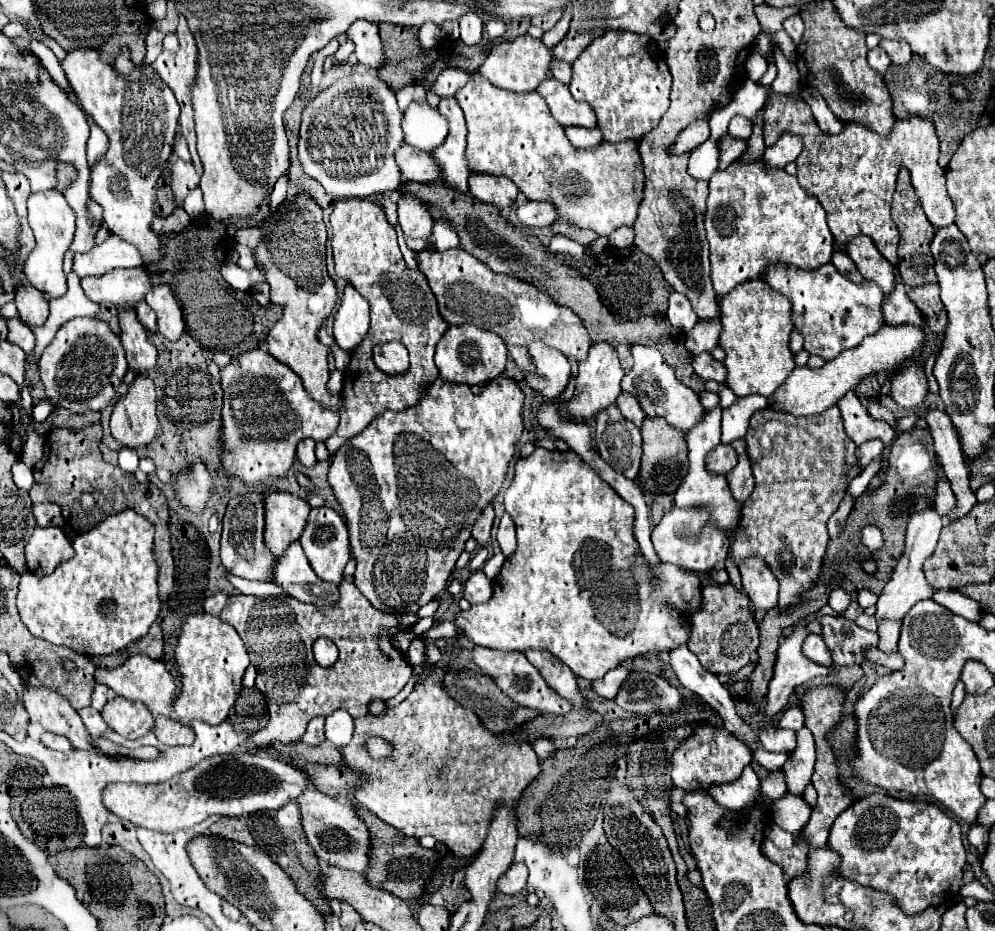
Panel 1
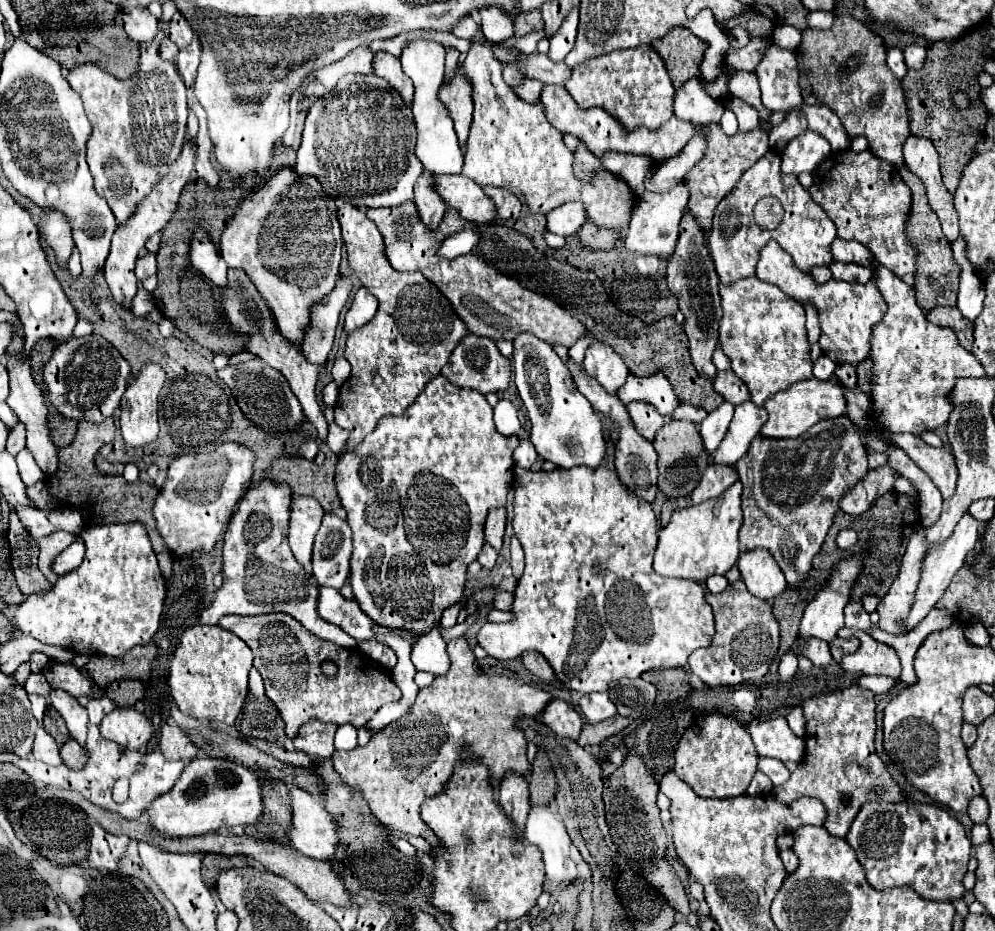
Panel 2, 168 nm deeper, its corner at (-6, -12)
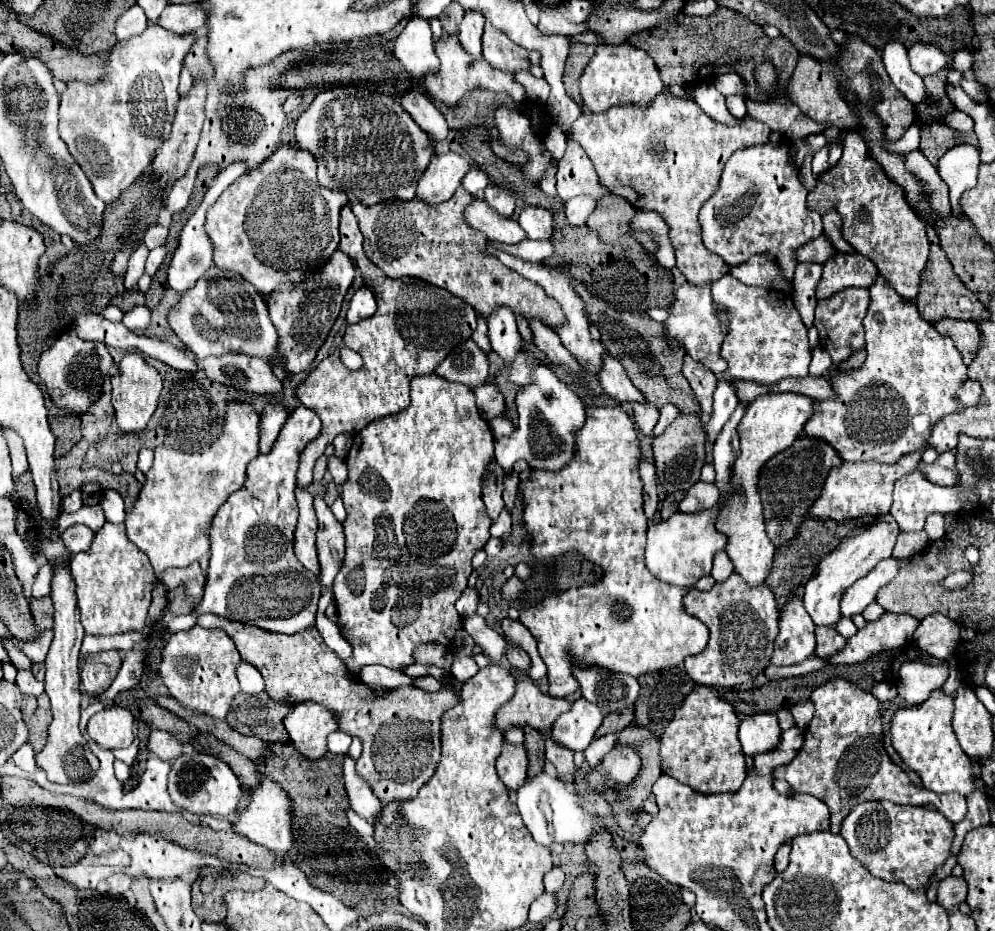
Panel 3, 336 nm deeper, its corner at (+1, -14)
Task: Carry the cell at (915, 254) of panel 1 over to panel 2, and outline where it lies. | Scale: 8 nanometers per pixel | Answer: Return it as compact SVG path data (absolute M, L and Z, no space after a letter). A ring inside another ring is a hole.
M901 166L899 174L901 174L903 182L911 188L911 194L913 194L905 234L907 234L909 242L915 246L915 250L917 250L917 272L915 272L915 286L913 286L915 296L917 296L917 304L923 310L931 310L931 308L935 308L939 304L941 306L955 306L955 302L957 302L957 284L959 284L959 266L953 260L951 244L947 244L947 240L943 238L939 220L937 220L935 212L931 210L931 206L927 204L923 182L919 182L919 178L915 178L915 174L911 170L907 170L907 166Z

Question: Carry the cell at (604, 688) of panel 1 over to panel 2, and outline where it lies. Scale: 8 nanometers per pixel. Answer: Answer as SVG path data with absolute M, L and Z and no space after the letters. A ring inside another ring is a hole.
M595 692L595 694L585 694L579 702L577 702L581 714L585 716L587 722L595 724L601 720L607 720L611 716L617 714L615 704L611 702L607 692Z

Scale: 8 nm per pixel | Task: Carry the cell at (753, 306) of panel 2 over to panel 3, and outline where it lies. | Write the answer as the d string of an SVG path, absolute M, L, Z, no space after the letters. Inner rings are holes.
M728 274L712 284L712 296L720 306L720 320L730 322L730 332L722 344L722 354L728 362L728 376L736 380L754 380L760 384L776 384L782 378L808 376L812 356L810 344L806 326L792 302L790 292L744 286Z

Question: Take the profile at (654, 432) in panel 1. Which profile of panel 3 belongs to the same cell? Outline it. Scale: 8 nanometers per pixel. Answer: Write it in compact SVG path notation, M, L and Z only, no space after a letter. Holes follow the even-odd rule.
M680 414L664 430L662 436L654 438L652 448L654 448L656 474L666 492L686 492L690 486L694 486L700 480L700 470L706 458L704 444L706 444L706 430L700 422L700 416L696 414Z

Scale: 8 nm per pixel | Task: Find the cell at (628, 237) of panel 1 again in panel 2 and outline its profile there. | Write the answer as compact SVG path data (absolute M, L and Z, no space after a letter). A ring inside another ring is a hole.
M685 182L677 184L675 188L671 188L669 192L663 192L663 194L645 192L635 204L631 226L629 226L629 232L625 238L625 248L631 254L657 254L661 258L671 256L671 250L675 250L675 242L679 236L681 212L685 210L687 202L689 202L689 188L685 186Z

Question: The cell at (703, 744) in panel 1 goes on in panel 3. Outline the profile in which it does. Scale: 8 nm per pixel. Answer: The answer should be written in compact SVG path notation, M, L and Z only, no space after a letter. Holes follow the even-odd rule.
M696 686L688 698L680 704L680 708L674 712L672 722L666 726L662 734L662 772L666 776L676 778L682 784L688 784L690 788L696 788L704 794L716 794L716 792L736 792L740 788L740 782L744 782L746 776L746 760L742 746L738 742L738 716L730 702L720 698L720 694L706 686Z

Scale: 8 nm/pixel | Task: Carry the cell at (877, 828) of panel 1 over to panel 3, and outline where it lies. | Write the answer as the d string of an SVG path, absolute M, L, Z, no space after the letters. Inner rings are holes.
M864 802L852 808L842 824L840 836L848 842L850 852L874 876L882 880L904 882L908 888L926 888L938 866L950 858L954 828L948 820L926 806L902 806L894 802Z

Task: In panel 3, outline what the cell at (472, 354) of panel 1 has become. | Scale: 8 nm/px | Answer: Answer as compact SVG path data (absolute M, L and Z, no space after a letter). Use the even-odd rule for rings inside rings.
M466 340L454 348L454 354L448 354L444 358L444 362L436 368L436 374L450 382L460 382L476 388L488 380L490 362L474 340Z

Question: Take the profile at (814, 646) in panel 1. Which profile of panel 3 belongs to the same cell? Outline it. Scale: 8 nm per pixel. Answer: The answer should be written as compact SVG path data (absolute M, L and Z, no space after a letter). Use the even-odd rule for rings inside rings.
M790 596L780 610L778 636L774 640L774 654L770 658L776 666L798 664L814 654L814 622L802 606L798 596Z

